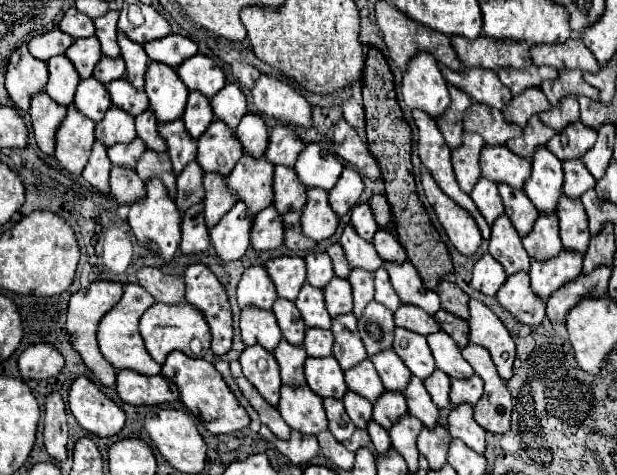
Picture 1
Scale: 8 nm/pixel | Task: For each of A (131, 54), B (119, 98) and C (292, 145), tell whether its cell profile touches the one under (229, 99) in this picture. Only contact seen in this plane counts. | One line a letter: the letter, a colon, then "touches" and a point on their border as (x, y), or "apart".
A: apart
B: apart
C: apart

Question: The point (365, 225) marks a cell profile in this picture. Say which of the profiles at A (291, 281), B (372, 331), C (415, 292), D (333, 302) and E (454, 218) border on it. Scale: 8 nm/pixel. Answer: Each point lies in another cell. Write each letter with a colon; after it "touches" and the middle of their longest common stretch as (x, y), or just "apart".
A: apart
B: apart
C: apart
D: apart
E: apart

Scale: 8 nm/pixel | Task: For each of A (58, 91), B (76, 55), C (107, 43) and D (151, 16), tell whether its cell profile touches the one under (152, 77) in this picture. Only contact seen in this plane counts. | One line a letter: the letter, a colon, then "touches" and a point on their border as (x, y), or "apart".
A: apart
B: apart
C: apart
D: apart

